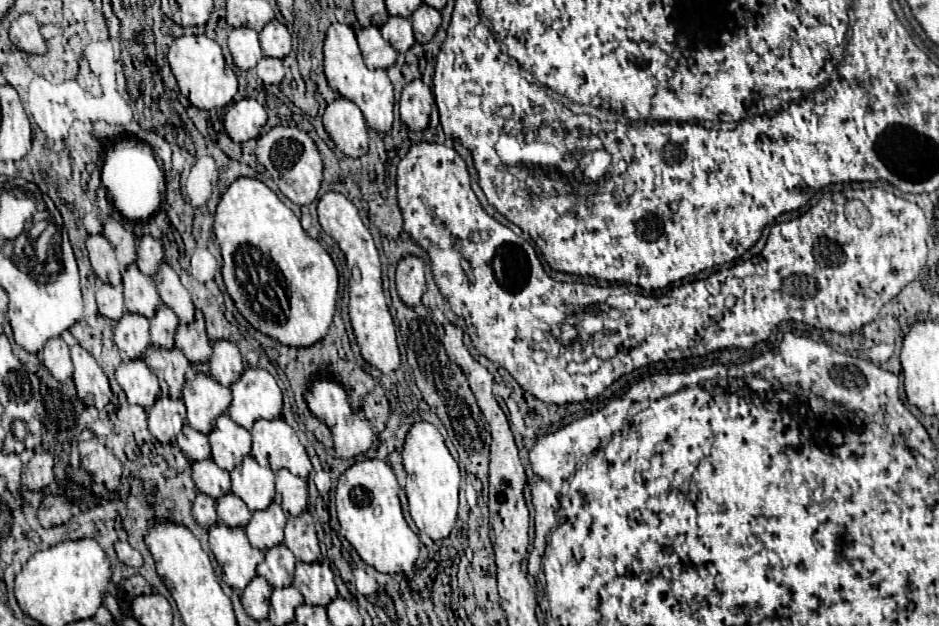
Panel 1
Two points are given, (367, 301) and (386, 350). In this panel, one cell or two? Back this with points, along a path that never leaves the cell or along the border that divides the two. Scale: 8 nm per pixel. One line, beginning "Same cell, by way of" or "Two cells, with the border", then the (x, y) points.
Same cell, by way of (371, 326)

